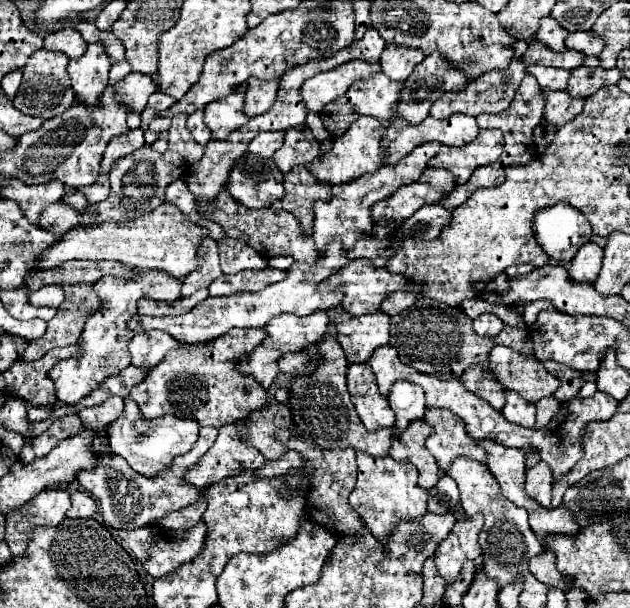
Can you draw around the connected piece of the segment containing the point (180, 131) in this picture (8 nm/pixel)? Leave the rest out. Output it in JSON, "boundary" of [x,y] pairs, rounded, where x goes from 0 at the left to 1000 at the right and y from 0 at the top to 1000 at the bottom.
{"boundary":[[[279,189],[273,192],[273,209],[267,212],[267,248],[248,252],[238,238],[229,238],[210,255],[200,255],[200,262],[187,262],[175,281],[178,311],[168,331],[143,337],[140,347],[130,354],[137,367],[162,367],[162,363],[200,363],[216,360],[219,354],[244,347],[254,334],[260,334],[260,314],[263,308],[283,294],[283,288],[292,285],[292,275],[302,275],[308,265],[317,265],[324,255],[324,242],[308,232],[302,215],[295,212],[295,192],[298,189]]]}

